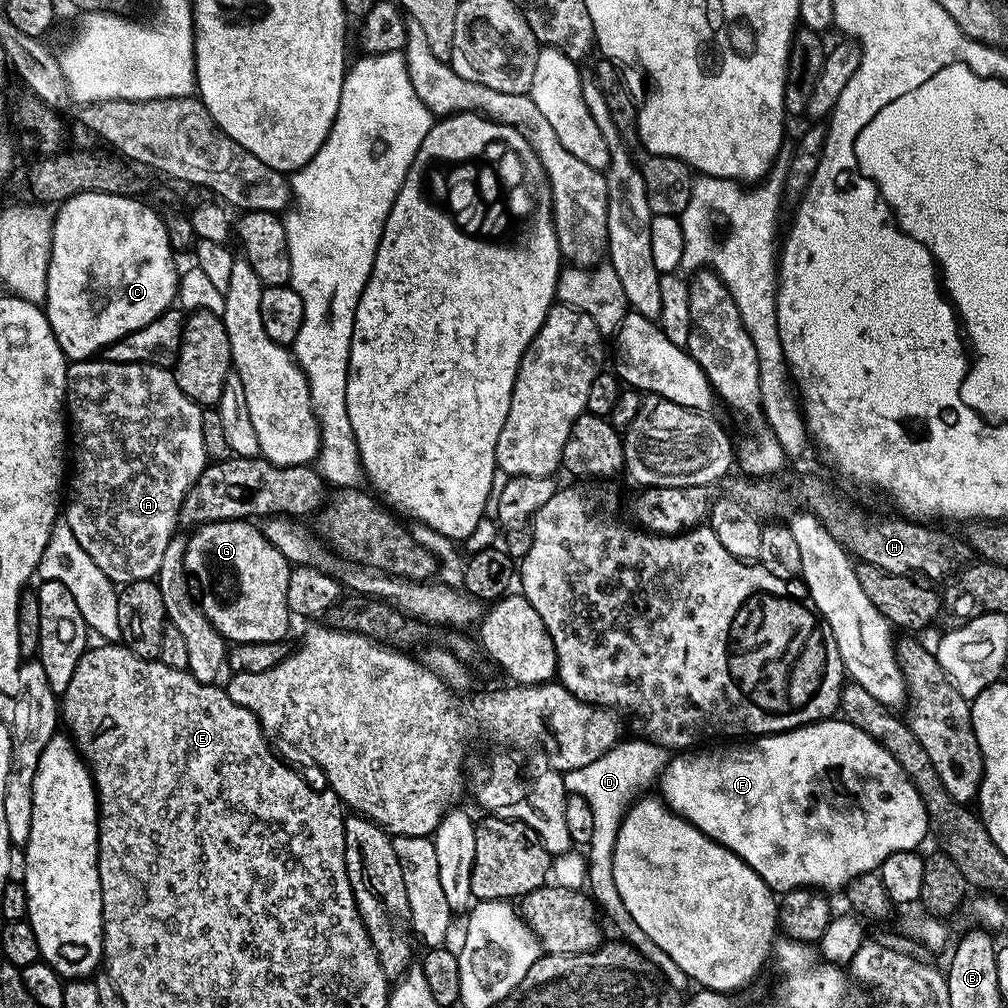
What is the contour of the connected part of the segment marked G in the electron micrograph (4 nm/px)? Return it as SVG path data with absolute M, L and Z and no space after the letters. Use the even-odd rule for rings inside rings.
M219 520L201 524L186 540L184 570L188 574L188 587L192 589L202 614L210 618L214 630L218 630L225 641L232 644L246 642L283 641L288 632L290 613L286 602L286 586L290 565L264 536L255 523L247 520Z

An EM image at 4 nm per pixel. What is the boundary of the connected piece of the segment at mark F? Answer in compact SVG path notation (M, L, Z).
M829 718L826 720L819 720L813 724L804 724L801 728L792 728L788 732L774 732L770 736L758 736L755 737L751 742L743 748L743 743L736 742L733 748L712 748L709 752L700 752L695 756L695 751L684 750L679 754L673 755L667 766L664 768L664 773L659 778L658 789L660 788L659 795L662 797L665 804L676 812L683 820L689 820L693 826L698 830L702 830L702 834L706 834L711 838L711 840L718 840L721 844L726 845L730 851L734 854L738 854L738 858L742 858L747 862L747 864L756 873L763 878L767 883L769 888L775 890L777 893L783 894L790 891L791 888L814 888L820 890L829 890L828 888L840 888L843 889L852 879L854 879L858 874L866 874L867 872L874 872L879 869L880 863L882 863L886 858L890 858L890 854L895 852L911 852L913 850L919 849L920 843L924 840L924 835L928 836L930 829L928 824L928 814L927 810L924 809L924 804L922 798L919 796L918 790L915 788L914 782L903 772L902 765L899 765L895 761L894 757L883 748L882 745L877 742L870 733L863 733L857 726L854 726L850 721L843 718Z

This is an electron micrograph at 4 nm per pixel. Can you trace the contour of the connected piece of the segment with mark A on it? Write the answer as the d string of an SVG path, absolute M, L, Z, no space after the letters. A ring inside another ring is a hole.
M89 358L68 365L66 416L70 421L70 479L66 484L66 517L82 548L90 554L98 568L117 585L151 580L160 571L162 554L166 554L166 546L170 546L173 536L178 532L182 502L190 486L194 486L194 482L204 473L206 467L201 411L201 405L195 404L190 397L182 394L175 375L169 369L159 368L156 364L119 364L113 360Z

